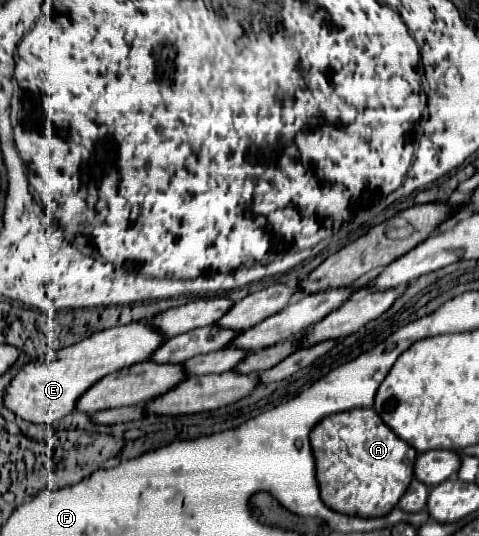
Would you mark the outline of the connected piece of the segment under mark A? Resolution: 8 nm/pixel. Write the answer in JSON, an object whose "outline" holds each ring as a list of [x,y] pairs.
{"outline":[[[351,409],[325,417],[311,431],[311,447],[317,463],[317,481],[321,489],[321,499],[327,507],[337,513],[357,515],[357,517],[381,517],[397,507],[405,489],[413,481],[413,465],[417,451],[395,437],[395,433],[377,417],[373,409]]]}

